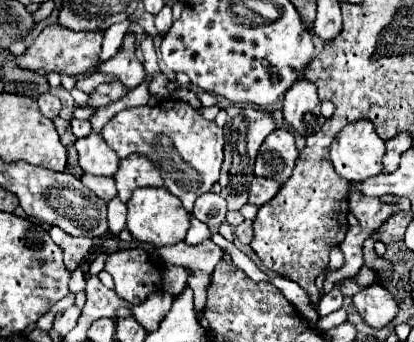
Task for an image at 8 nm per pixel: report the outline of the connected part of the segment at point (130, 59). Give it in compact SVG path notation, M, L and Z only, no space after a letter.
M127 34L119 52L111 60L103 62L99 70L109 72L109 74L117 74L117 78L123 82L127 80L129 90L137 88L145 80L145 70L143 70L143 64L135 56L135 36Z

